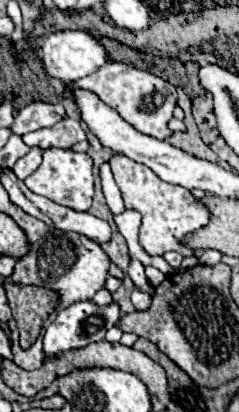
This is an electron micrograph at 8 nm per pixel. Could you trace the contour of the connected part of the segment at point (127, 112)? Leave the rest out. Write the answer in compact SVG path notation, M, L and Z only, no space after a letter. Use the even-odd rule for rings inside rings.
M107 61L107 65L99 67L95 73L87 75L87 77L81 77L79 81L67 83L65 89L63 89L63 95L69 97L69 99L73 99L71 89L87 89L87 91L95 93L103 103L107 103L117 113L121 113L121 117L127 123L131 123L137 131L141 131L145 135L165 139L171 133L167 129L167 123L169 123L169 119L173 115L173 109L177 105L177 89L169 81L165 81L157 75L151 75L147 71L129 67L125 63Z

